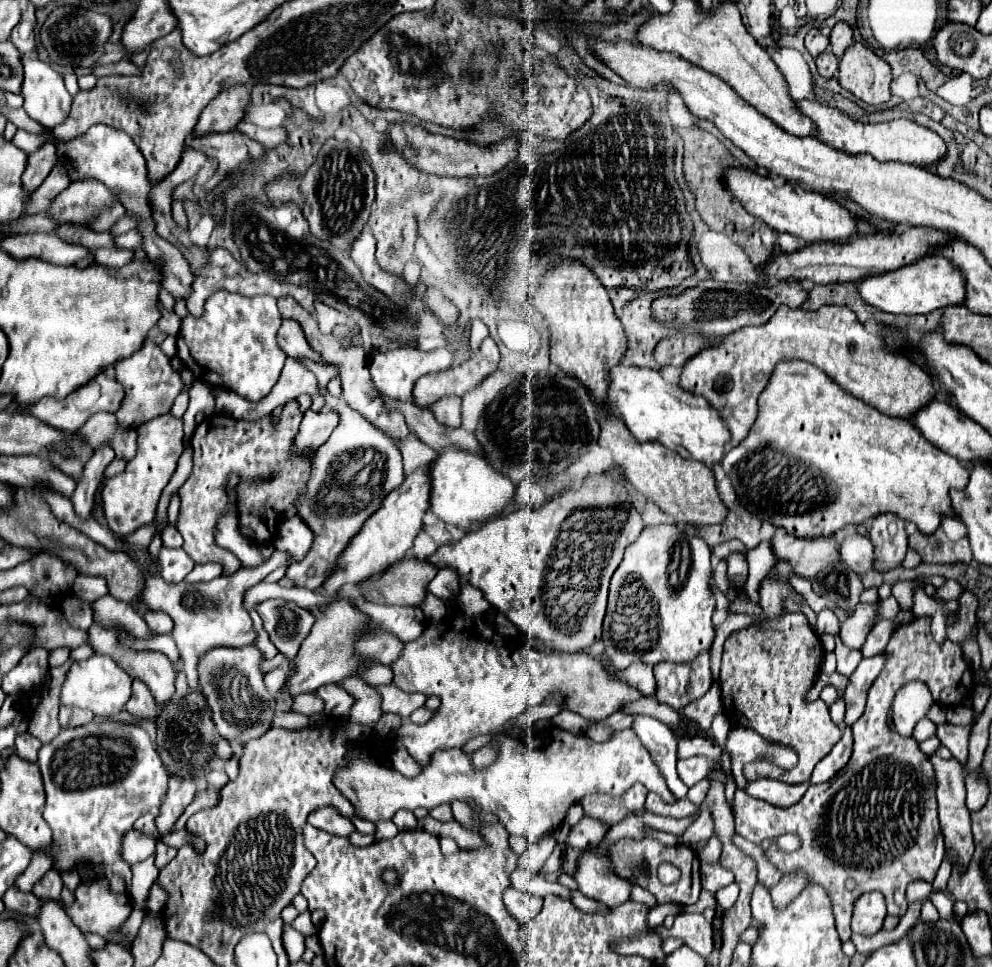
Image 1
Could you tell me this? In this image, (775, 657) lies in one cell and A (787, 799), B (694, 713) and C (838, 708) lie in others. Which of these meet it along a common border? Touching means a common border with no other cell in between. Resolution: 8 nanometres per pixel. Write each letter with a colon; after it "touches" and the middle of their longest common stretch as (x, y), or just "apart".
A: touches (779, 780)
B: touches (721, 695)
C: touches (832, 719)

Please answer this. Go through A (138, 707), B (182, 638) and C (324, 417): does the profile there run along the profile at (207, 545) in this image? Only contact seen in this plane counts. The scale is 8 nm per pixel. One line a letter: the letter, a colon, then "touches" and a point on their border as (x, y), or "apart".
A: apart
B: touches (232, 572)
C: touches (294, 438)

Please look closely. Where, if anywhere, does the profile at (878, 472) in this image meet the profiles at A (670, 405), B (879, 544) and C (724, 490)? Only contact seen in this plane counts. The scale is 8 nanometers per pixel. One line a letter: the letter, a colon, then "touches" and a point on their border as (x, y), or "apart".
A: touches (723, 455)
B: touches (889, 513)
C: touches (730, 480)

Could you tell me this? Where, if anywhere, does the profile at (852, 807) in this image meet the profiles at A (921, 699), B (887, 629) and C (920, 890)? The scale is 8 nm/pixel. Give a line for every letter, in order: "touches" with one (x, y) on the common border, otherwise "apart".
A: touches (894, 696)
B: touches (888, 640)
C: touches (910, 882)

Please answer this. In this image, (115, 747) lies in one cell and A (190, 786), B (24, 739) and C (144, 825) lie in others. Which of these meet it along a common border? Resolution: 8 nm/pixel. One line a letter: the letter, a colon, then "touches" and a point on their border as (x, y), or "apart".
A: touches (164, 794)
B: touches (37, 753)
C: touches (141, 815)

